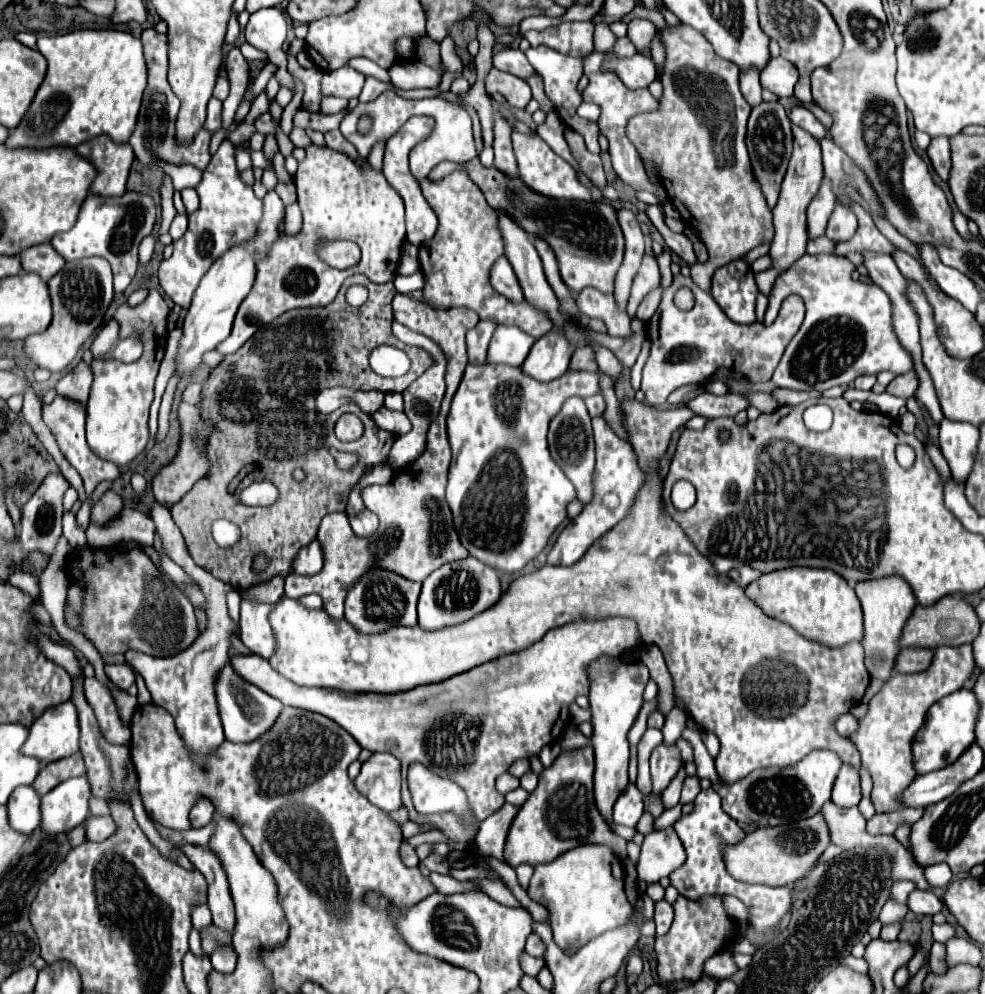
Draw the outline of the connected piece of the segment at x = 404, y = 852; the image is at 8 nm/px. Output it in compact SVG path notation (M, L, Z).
M403 838L401 846L399 846L399 856L405 866L417 866L417 854L415 854L415 848L409 846L409 842Z

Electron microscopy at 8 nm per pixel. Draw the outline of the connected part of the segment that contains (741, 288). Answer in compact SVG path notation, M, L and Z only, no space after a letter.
M743 258L717 268L711 278L713 300L737 324L755 322L757 294L755 274Z

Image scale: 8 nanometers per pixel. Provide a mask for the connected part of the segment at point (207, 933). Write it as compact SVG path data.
M211 924L211 926L203 928L203 932L201 932L201 946L203 946L203 952L207 956L211 956L213 950L217 950L221 946L231 946L231 936L229 936L229 932L219 930L215 924Z

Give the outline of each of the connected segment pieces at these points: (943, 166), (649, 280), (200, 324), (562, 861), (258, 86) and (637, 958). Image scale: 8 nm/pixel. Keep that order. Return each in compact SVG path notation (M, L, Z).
M939 136L931 140L931 146L927 148L927 156L933 164L935 174L941 180L949 180L949 172L951 172L951 150L949 150L949 138Z
M649 254L643 256L641 268L633 280L633 288L631 288L631 298L629 298L629 306L627 306L627 314L633 316L637 312L637 306L641 304L641 300L655 288L661 286L661 272L657 266L657 260Z
M267 192L267 196L263 198L263 218L257 224L255 236L229 248L217 260L217 264L213 264L209 272L203 276L201 284L195 290L191 308L183 324L183 338L181 338L179 356L177 356L177 372L181 376L191 374L201 364L201 356L209 350L215 350L215 346L229 336L235 312L253 286L253 280L257 274L257 260L263 260L269 254L269 248L275 244L275 240L279 240L281 236L279 226L283 218L285 218L285 206L281 198L277 196L277 192Z
M583 844L563 852L549 864L535 866L527 894L531 900L547 908L553 938L561 950L571 944L581 948L591 938L625 924L633 912L625 894L623 866L611 848L601 844Z
M269 62L266 64L263 69L256 76L254 83L251 86L251 93L253 99L255 99L261 92L263 92L269 82L269 79L277 71L277 66Z
M633 954L629 958L629 963L626 966L626 977L631 975L640 975L643 970L643 961L640 955Z

